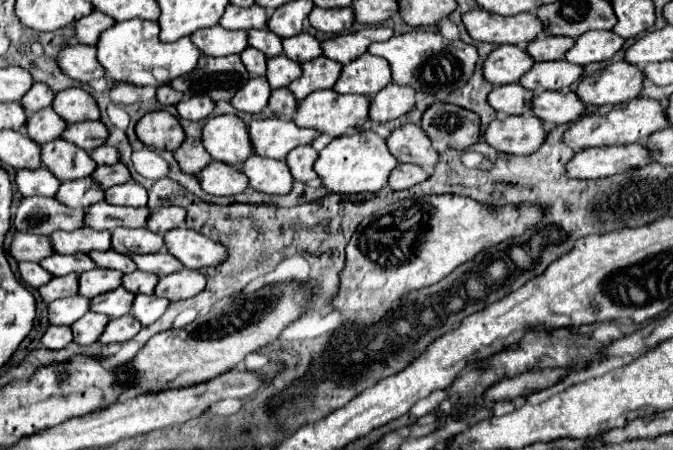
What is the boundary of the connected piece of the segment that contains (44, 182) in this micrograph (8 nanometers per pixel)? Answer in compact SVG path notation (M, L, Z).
M40 167L40 169L20 169L16 171L16 185L20 185L20 179L26 179L22 185L28 185L30 191L34 191L36 195L42 197L54 197L56 189L60 187L60 181L56 181L56 177L52 177L52 173L48 173L48 169Z

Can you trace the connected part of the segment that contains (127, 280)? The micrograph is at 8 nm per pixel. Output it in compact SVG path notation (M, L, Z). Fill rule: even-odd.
M134 271L122 277L122 287L130 293L144 293L144 295L152 295L154 287L156 287L156 279L152 277L152 273L144 273L144 271Z

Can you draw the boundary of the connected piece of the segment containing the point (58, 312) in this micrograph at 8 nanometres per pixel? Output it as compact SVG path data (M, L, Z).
M80 295L58 299L58 301L52 301L48 305L48 321L50 321L50 325L66 325L66 327L70 327L84 313L88 313L88 299L80 297Z

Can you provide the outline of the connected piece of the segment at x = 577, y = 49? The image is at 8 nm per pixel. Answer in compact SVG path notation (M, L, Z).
M588 31L576 39L574 47L566 51L566 61L574 65L588 65L596 61L606 61L616 55L624 45L624 39L612 31Z

